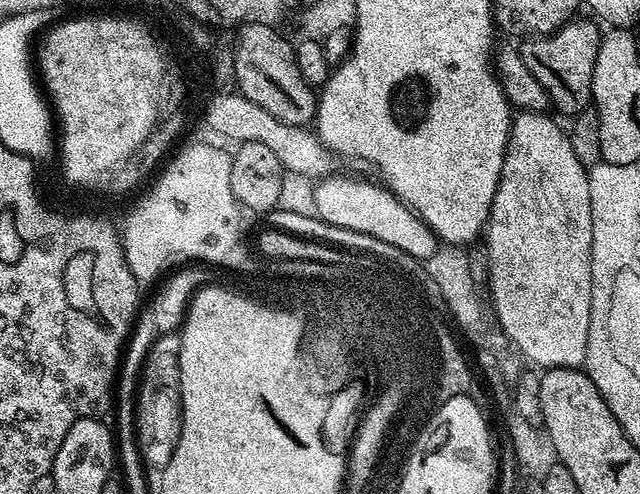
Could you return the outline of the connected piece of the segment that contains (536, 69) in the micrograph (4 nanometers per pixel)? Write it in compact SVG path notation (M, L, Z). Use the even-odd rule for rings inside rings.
M596 20L568 21L557 32L544 37L534 37L520 42L519 52L523 63L527 63L527 71L539 79L539 83L547 91L552 108L561 113L576 115L590 108L593 100L593 76L595 75L595 59L599 59L599 47L603 29Z

